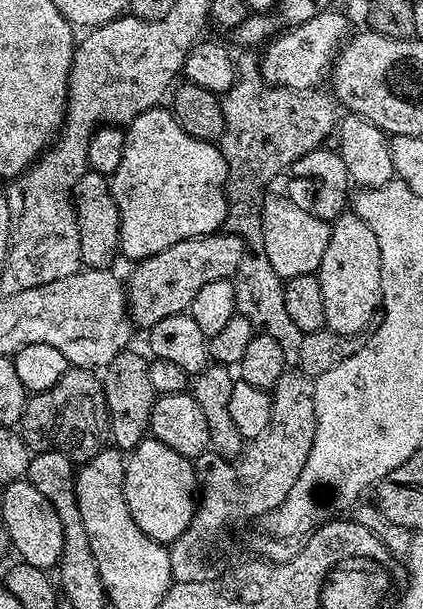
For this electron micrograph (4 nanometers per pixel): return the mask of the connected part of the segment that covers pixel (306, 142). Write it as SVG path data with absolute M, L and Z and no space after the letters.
M256 59L240 65L239 78L221 96L221 109L225 133L219 147L227 166L235 164L243 169L240 180L263 178L267 185L276 176L292 169L293 163L303 158L303 154L322 147L339 124L339 108L328 91L296 92L266 84L261 79Z

